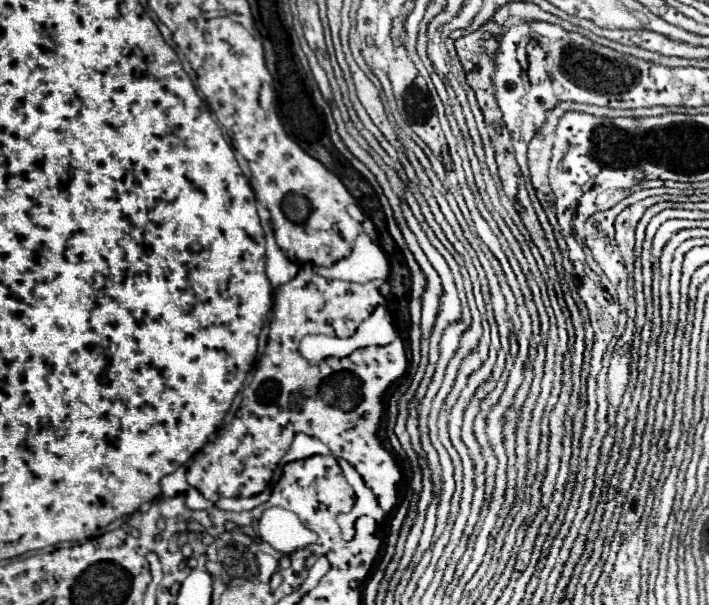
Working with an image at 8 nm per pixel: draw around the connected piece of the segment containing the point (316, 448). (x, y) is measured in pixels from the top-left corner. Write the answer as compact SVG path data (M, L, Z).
M298 433L293 440L290 450L287 451L282 460L285 461L285 458L288 458L288 460L305 459L315 454L326 456L330 455L331 451L319 439L304 433Z

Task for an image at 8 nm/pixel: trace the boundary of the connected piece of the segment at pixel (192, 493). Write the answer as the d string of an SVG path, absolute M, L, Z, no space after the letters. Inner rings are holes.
M189 488L187 492L185 492L185 500L187 500L187 506L191 508L191 510L205 510L205 508L211 508L213 506L213 502L209 502L209 500L205 500L197 490L193 490L193 488Z

